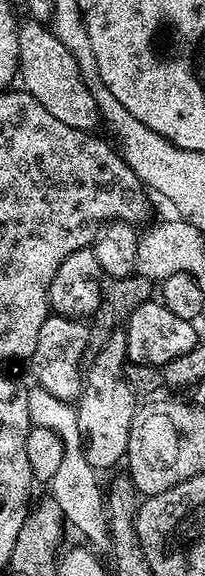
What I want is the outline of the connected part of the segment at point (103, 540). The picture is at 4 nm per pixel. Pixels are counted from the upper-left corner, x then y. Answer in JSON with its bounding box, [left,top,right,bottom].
[27,386,112,549]

